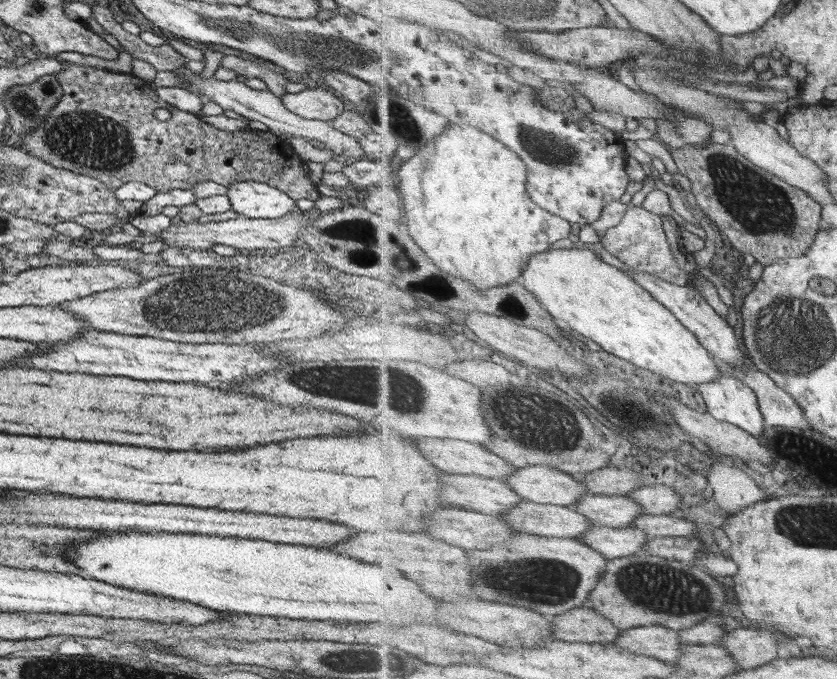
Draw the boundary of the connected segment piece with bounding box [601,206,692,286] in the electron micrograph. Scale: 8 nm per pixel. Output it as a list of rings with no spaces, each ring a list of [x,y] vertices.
[[[627,206],[627,213],[621,224],[609,228],[601,243],[610,254],[636,271],[653,274],[679,286],[692,285],[692,273],[677,268],[677,260],[663,226],[663,218],[659,214],[647,211],[643,206]]]

